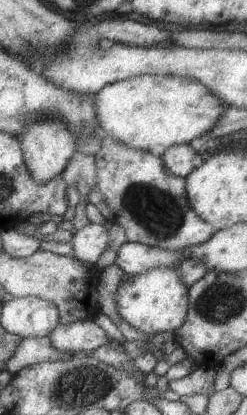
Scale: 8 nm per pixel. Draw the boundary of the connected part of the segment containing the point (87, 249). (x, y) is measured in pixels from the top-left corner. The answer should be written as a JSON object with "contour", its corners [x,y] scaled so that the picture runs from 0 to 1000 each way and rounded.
{"contour":[[[364,540],[324,552],[287,576],[300,619],[348,636],[389,636],[445,581],[445,559],[413,540]]]}

